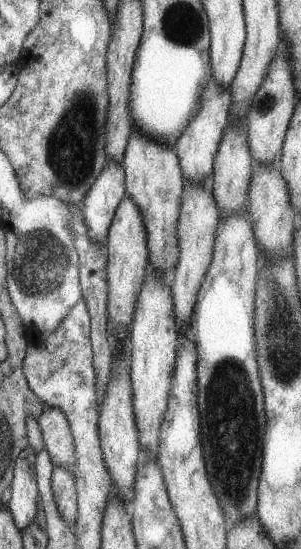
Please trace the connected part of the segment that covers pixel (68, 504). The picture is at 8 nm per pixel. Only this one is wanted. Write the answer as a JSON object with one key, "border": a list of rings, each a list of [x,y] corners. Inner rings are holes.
{"border":[[[54,465],[50,478],[57,511],[61,519],[72,526],[76,520],[76,481],[74,475],[67,467]]]}

